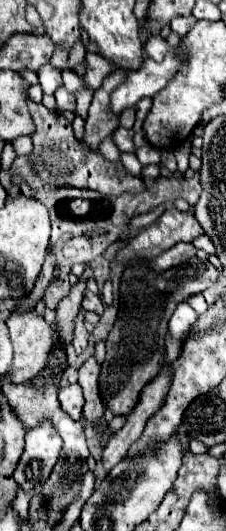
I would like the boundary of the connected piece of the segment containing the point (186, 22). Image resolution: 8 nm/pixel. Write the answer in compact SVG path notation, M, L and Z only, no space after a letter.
M175 16L175 18L171 20L171 30L173 30L175 34L179 34L179 36L185 36L185 34L193 28L195 22L197 22L195 16Z

